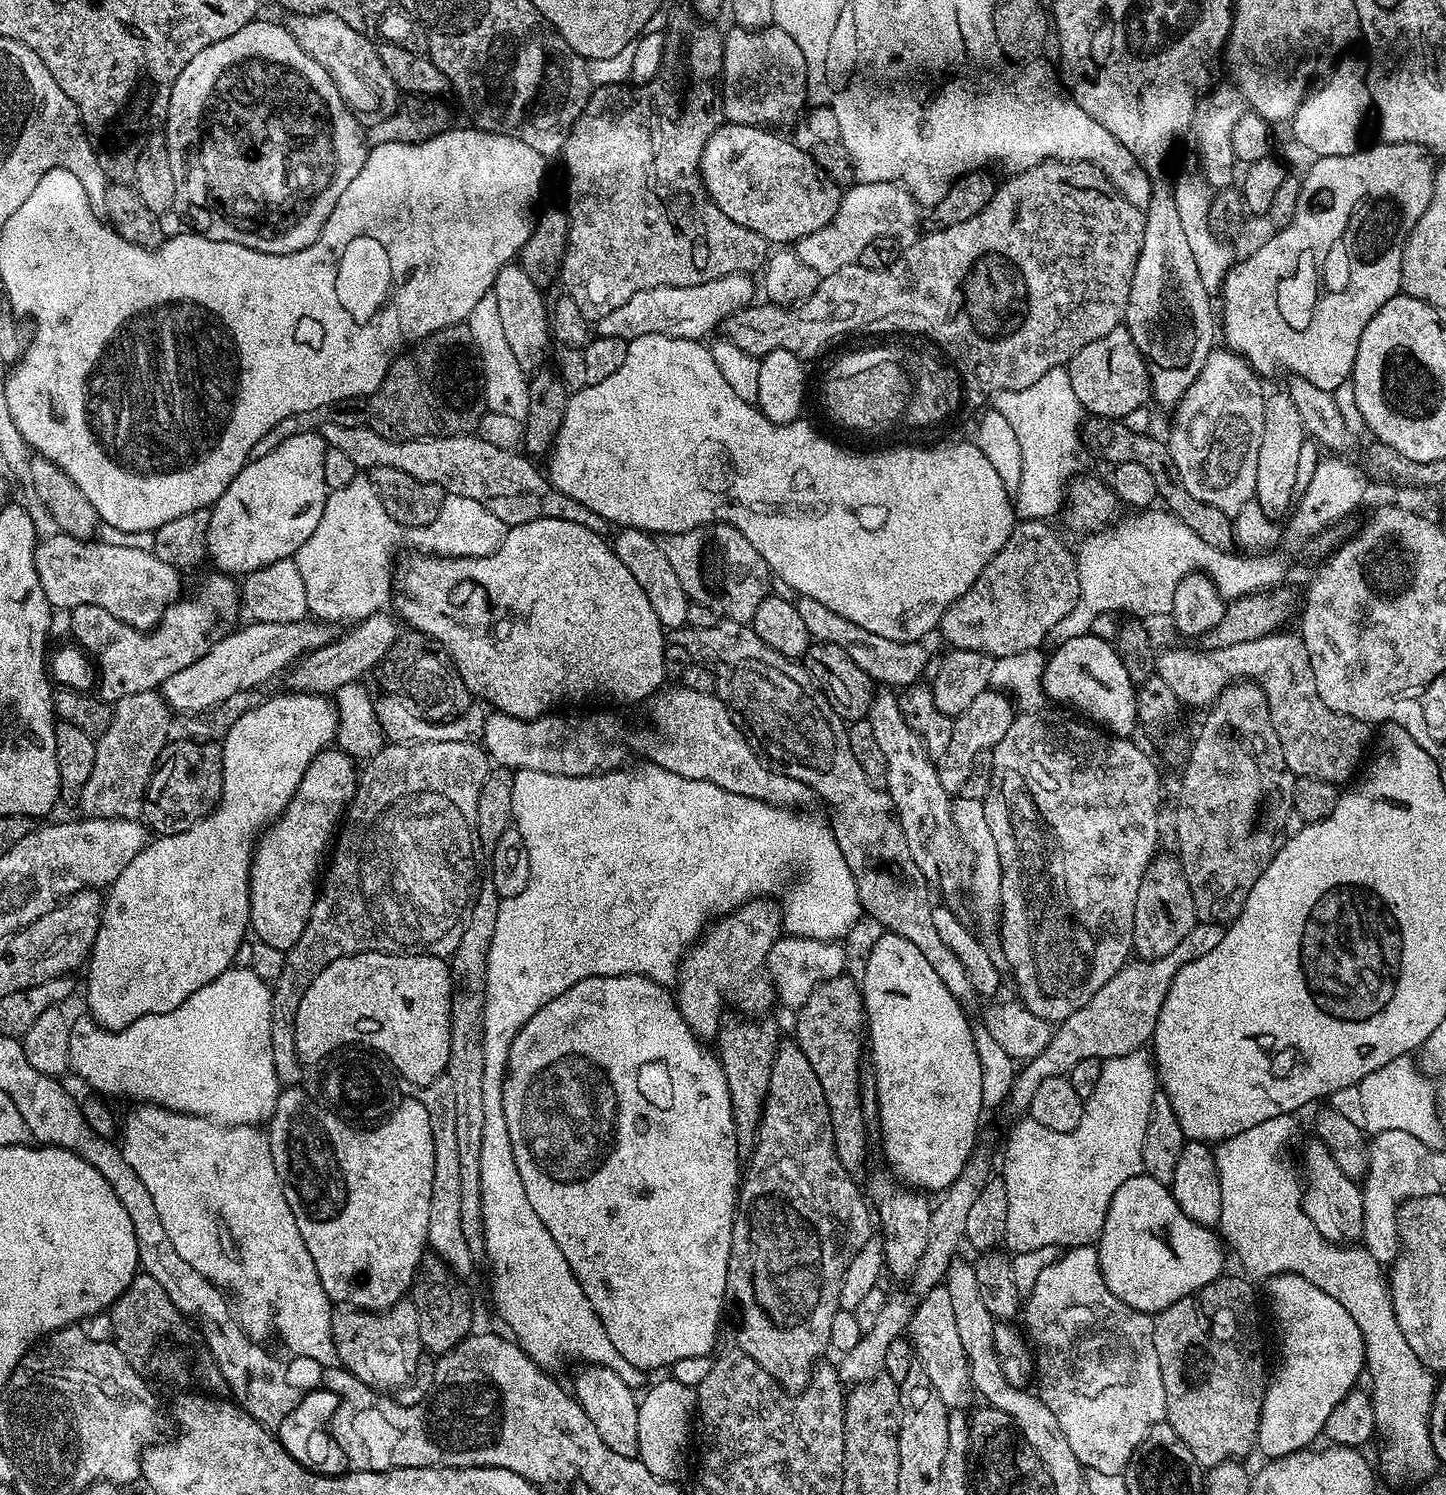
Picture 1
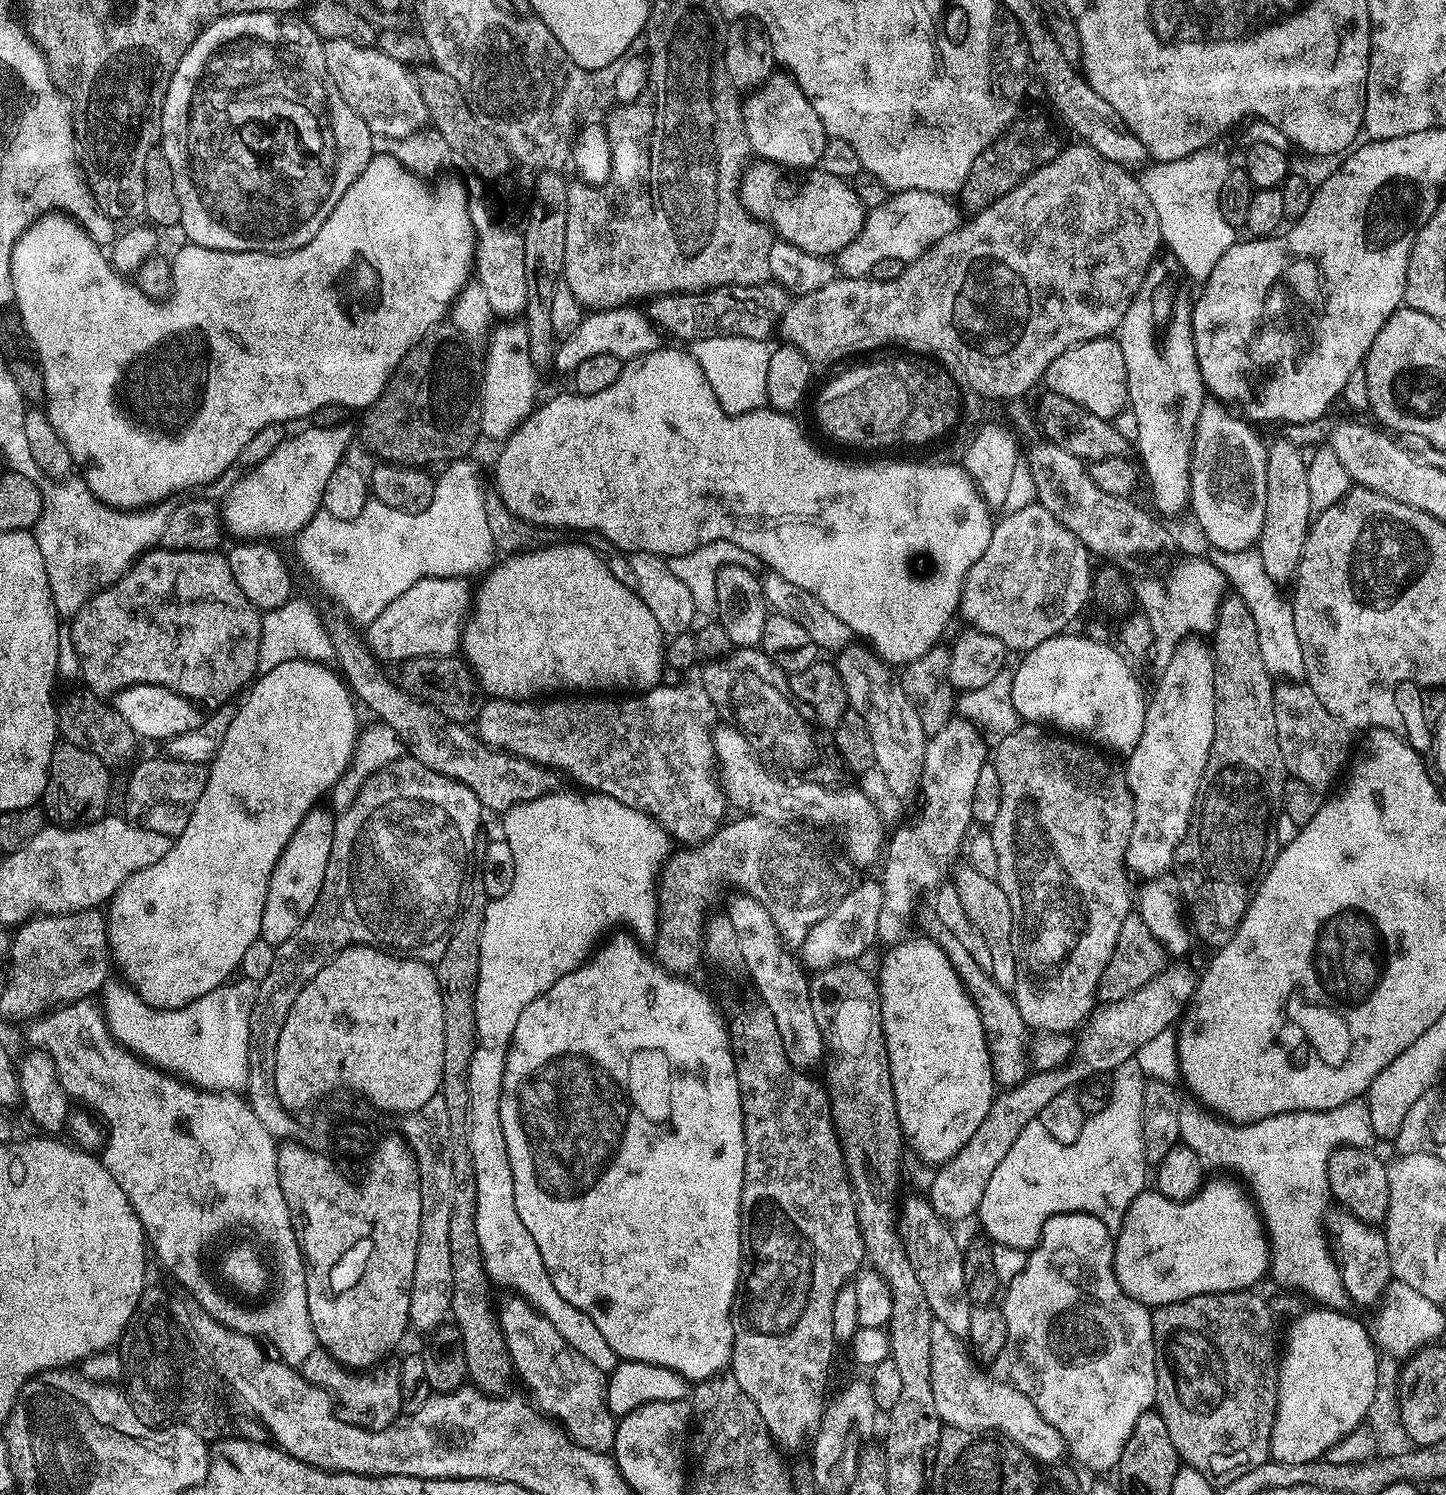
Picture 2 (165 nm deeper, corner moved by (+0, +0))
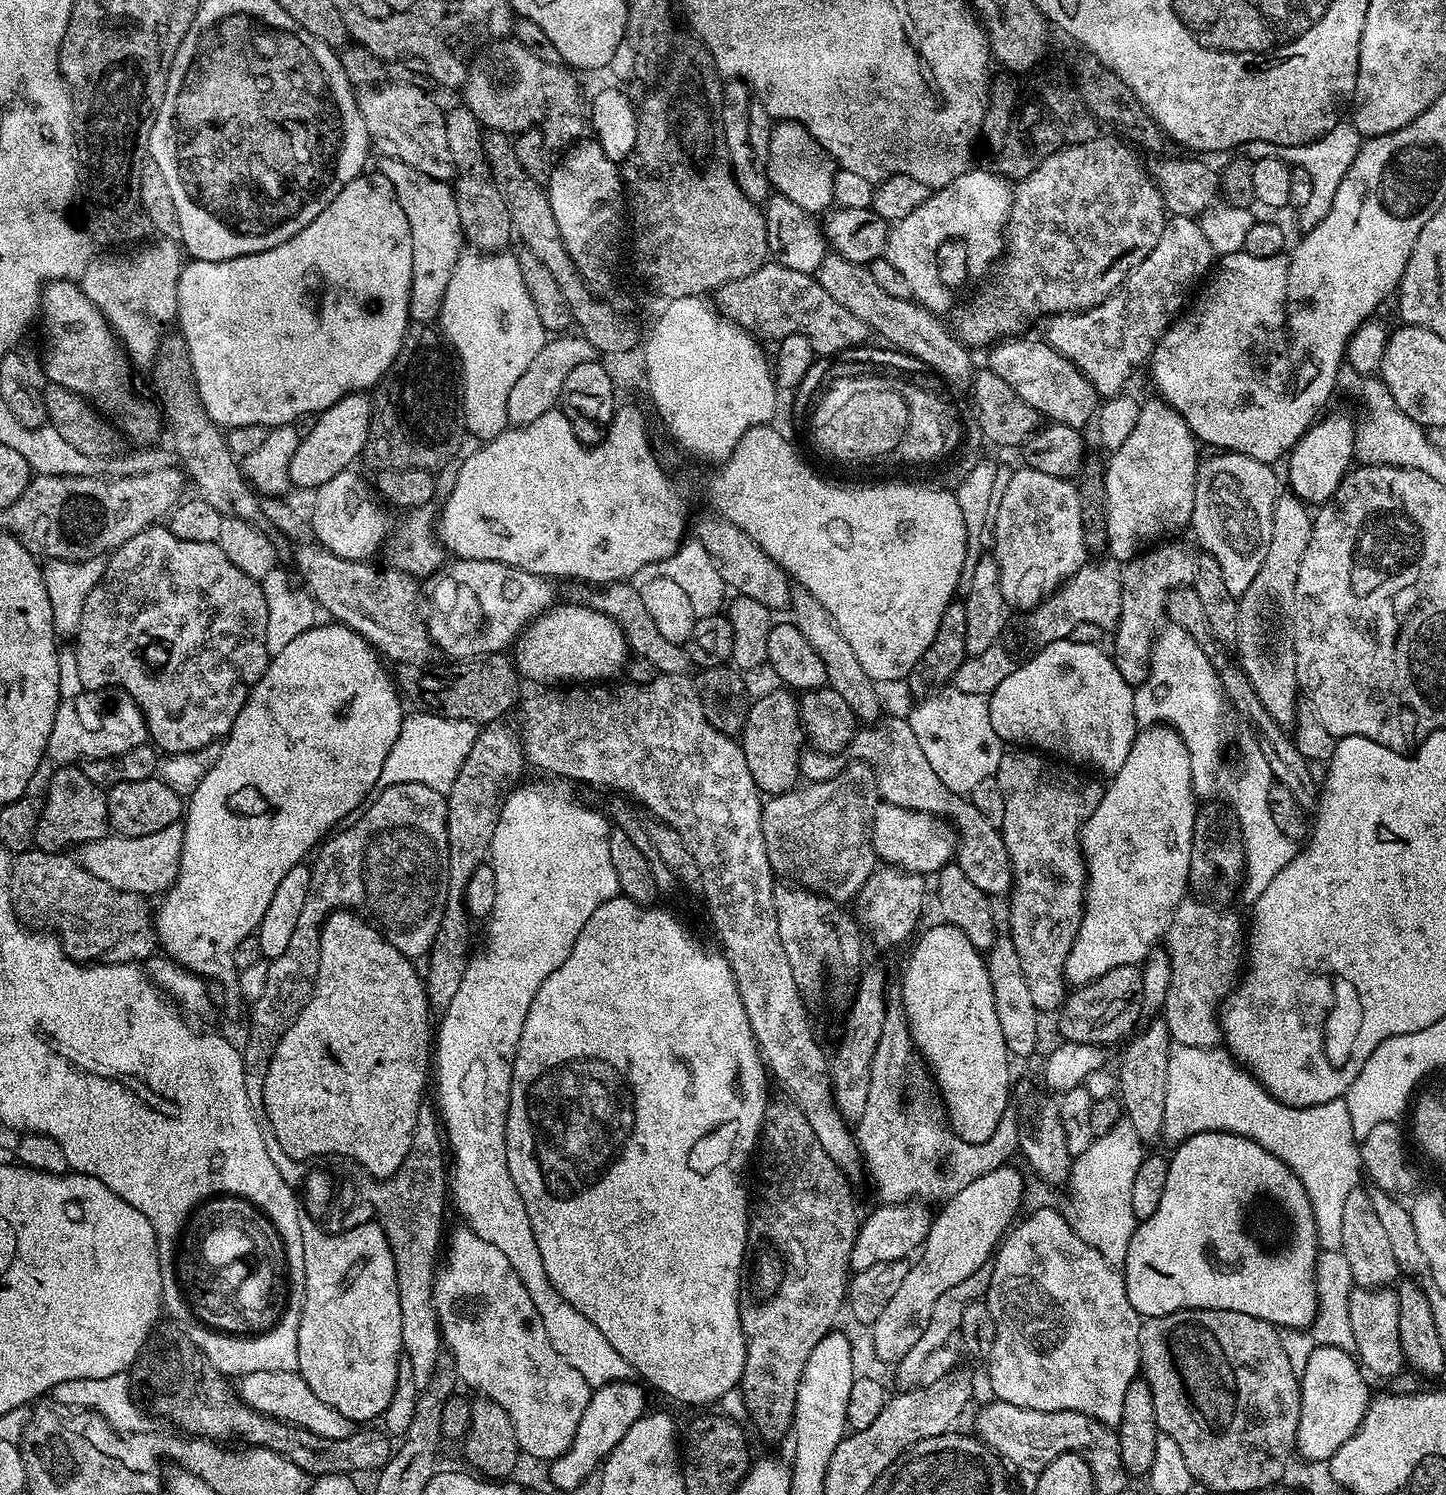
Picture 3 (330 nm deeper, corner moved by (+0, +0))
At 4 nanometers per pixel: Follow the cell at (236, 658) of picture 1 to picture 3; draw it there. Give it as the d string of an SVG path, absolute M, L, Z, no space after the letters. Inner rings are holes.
M85 690L78 698L61 700L54 718L54 726L50 730L46 756L49 761L53 760L53 765L56 766L71 765L81 757L90 760L108 760L112 756L121 756L134 750L134 746L143 744L148 739L144 712L127 692Z

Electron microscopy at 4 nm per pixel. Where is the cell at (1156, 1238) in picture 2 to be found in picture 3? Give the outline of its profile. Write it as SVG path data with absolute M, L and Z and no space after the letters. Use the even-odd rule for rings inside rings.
M1203 1132L1186 1138L1175 1145L1173 1156L1168 1160L1166 1174L1166 1190L1162 1192L1162 1202L1158 1202L1158 1210L1150 1214L1150 1218L1139 1221L1136 1232L1130 1238L1130 1250L1126 1250L1126 1262L1122 1265L1122 1275L1126 1286L1126 1298L1130 1298L1130 1306L1140 1313L1141 1317L1165 1316L1187 1308L1209 1308L1210 1310L1238 1310L1238 1314L1250 1314L1254 1318L1262 1318L1275 1324L1277 1329L1303 1329L1311 1325L1316 1316L1316 1258L1321 1251L1320 1239L1316 1233L1314 1210L1302 1182L1298 1182L1298 1174L1282 1162L1282 1158L1274 1158L1270 1150L1262 1150L1258 1142L1250 1138L1235 1136L1229 1132Z

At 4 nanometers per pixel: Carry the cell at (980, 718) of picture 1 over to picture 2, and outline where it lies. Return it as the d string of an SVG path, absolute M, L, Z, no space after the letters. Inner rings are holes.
M961 718L948 720L938 734L927 737L918 785L924 798L920 816L910 824L900 825L893 836L891 833L882 862L883 898L876 934L888 948L909 937L920 900L924 895L935 893L947 881L947 874L960 854L963 837L973 825L974 786L978 782L978 770L982 770L986 762L980 737L977 727Z

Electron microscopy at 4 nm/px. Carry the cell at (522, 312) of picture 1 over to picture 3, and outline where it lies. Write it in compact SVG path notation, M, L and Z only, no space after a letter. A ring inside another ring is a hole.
M463 106L447 109L444 112L444 121L446 143L450 145L452 164L456 168L454 195L458 206L458 218L464 227L467 243L473 249L489 254L507 249L508 239L511 241L514 233L506 202L502 202L502 194L498 194L498 186L494 186L494 174L484 153L485 129L480 119Z

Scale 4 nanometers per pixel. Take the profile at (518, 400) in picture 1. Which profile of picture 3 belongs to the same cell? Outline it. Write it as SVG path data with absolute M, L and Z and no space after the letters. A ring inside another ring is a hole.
M380 156L378 162L378 170L394 186L412 231L414 266L408 314L417 325L428 326L439 317L446 288L450 286L450 276L454 274L460 253L466 248L466 237L462 222L458 218L454 188L451 183L430 178L401 160Z

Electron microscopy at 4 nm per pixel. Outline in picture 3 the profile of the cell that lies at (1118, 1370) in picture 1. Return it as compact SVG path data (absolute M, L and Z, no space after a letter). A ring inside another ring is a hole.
M1040 1208L1032 1212L1024 1221L1021 1219L1003 1237L1002 1243L994 1253L994 1263L991 1265L990 1286L986 1293L986 1303L994 1316L994 1325L997 1327L997 1337L994 1338L994 1346L991 1356L987 1357L988 1384L992 1387L992 1396L997 1400L1010 1402L1012 1406L1022 1406L1030 1410L1042 1410L1043 1412L1081 1412L1103 1424L1109 1426L1119 1425L1122 1418L1122 1402L1126 1399L1126 1390L1130 1382L1141 1375L1140 1347L1138 1346L1138 1334L1140 1333L1140 1313L1130 1306L1130 1298L1126 1298L1126 1286L1121 1269L1117 1265L1106 1262L1094 1246L1090 1246L1072 1228L1069 1217L1052 1208Z

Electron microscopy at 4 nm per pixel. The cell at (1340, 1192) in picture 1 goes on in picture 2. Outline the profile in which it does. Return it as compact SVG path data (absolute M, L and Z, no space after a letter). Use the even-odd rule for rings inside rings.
M1347 1214L1339 1215L1333 1215L1330 1220L1330 1247L1335 1255L1336 1265L1340 1268L1344 1295L1351 1303L1353 1300L1364 1308L1371 1304L1379 1305L1394 1280L1384 1233L1377 1227L1363 1224Z

